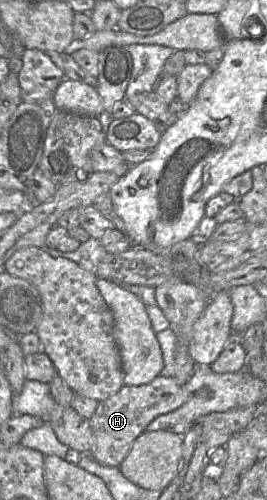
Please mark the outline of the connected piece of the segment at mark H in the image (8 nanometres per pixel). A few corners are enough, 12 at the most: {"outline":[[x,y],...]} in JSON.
{"outline":[[175,377],[123,386],[90,419],[91,457],[118,468],[157,417],[188,400]]}

